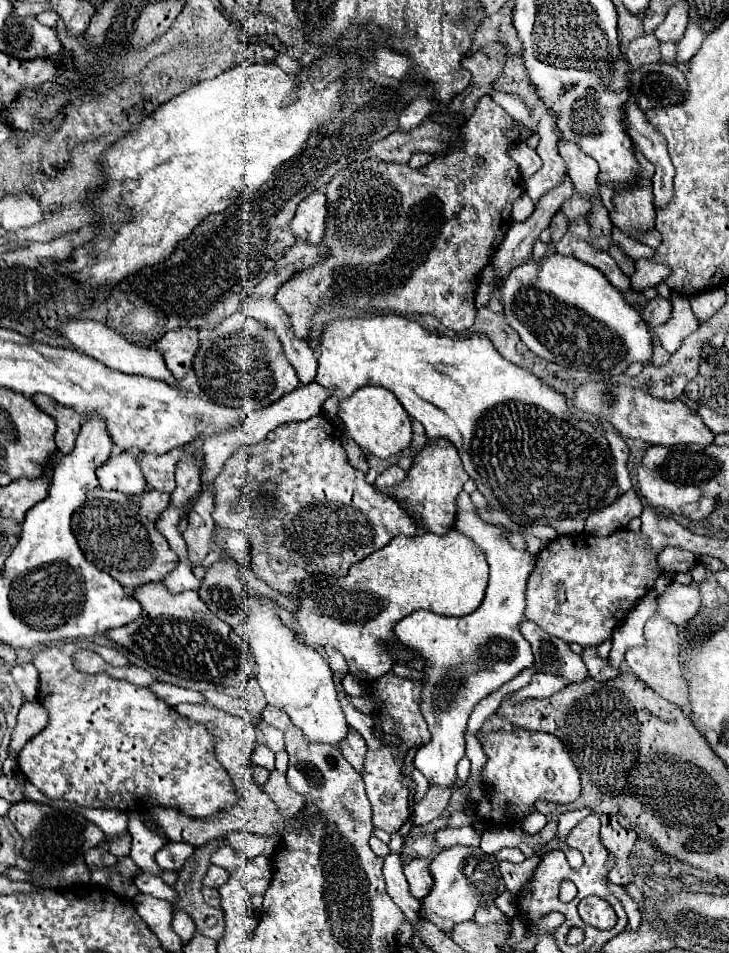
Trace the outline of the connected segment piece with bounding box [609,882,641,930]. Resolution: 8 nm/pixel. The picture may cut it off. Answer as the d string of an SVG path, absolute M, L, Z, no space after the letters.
M609 882L609 888L611 888L611 892L613 892L613 894L621 901L628 917L629 926L632 929L637 930L641 922L641 914L637 904L626 894L625 888L621 888L621 886L613 886L611 882Z

